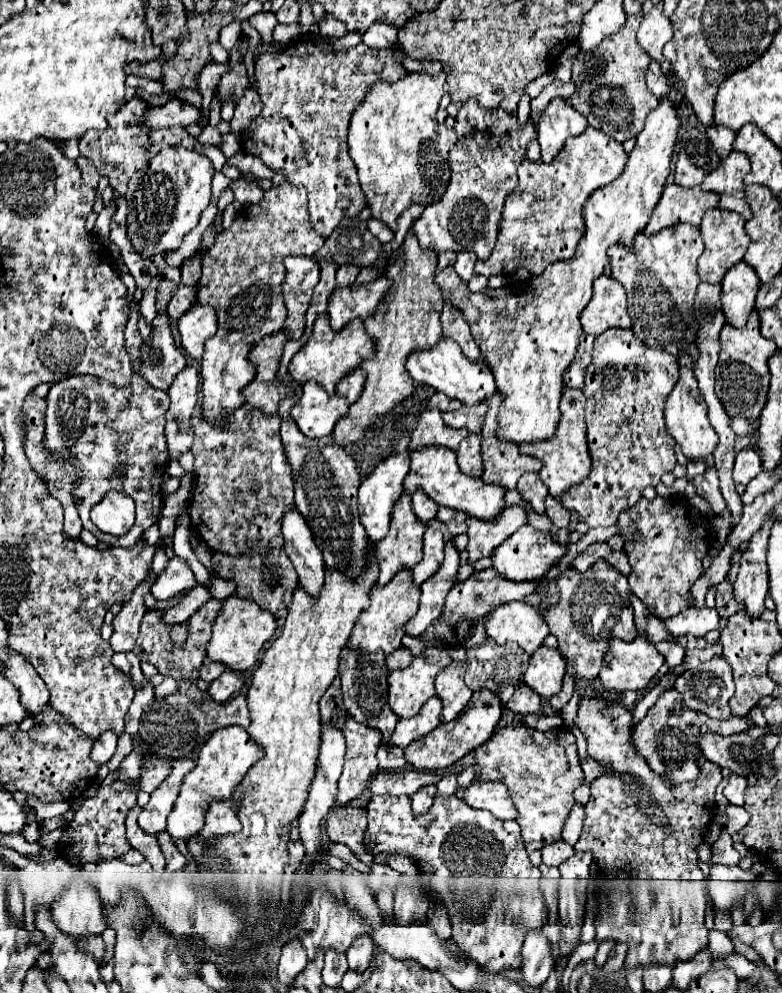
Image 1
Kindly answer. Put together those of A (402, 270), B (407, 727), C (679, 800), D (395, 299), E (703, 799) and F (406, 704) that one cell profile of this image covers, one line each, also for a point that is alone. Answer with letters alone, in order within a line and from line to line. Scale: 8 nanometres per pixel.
A D
B
C E
F

